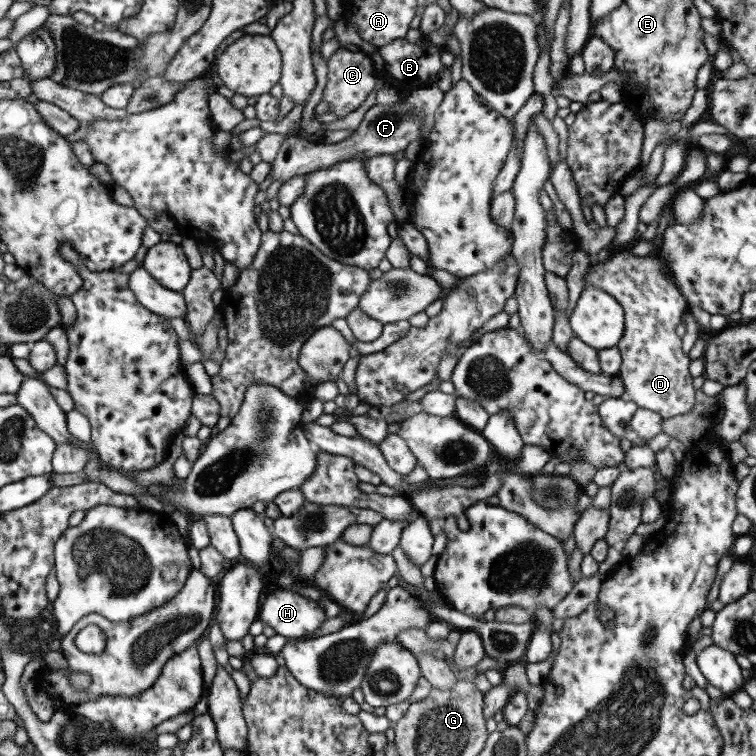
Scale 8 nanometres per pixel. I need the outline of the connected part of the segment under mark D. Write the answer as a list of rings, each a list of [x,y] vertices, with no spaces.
[[[623,249],[614,253],[605,262],[597,262],[587,269],[583,275],[583,288],[595,286],[605,290],[621,305],[624,314],[623,335],[617,343],[620,354],[621,366],[617,372],[618,377],[625,387],[625,398],[633,402],[636,407],[651,410],[659,414],[660,418],[667,419],[673,416],[686,414],[691,411],[695,402],[695,388],[693,378],[689,374],[689,357],[681,350],[681,340],[675,333],[675,326],[681,323],[685,310],[689,304],[677,289],[667,265],[661,261],[657,254],[636,256],[631,249]]]

